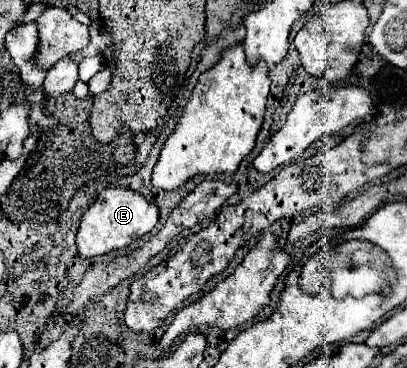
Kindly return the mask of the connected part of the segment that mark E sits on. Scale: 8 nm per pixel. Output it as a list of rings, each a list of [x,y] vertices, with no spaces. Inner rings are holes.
[[[105,188],[95,204],[83,214],[77,230],[77,248],[83,258],[95,258],[113,250],[131,246],[135,240],[149,234],[159,220],[157,206],[149,204],[139,192],[127,188]]]

